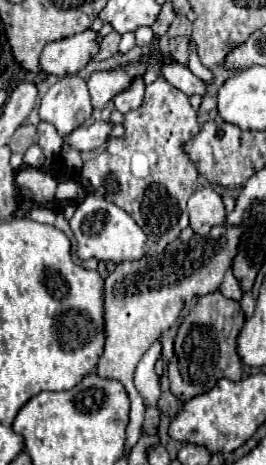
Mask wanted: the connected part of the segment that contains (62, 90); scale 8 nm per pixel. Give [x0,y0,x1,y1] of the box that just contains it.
[38,75,92,137]

